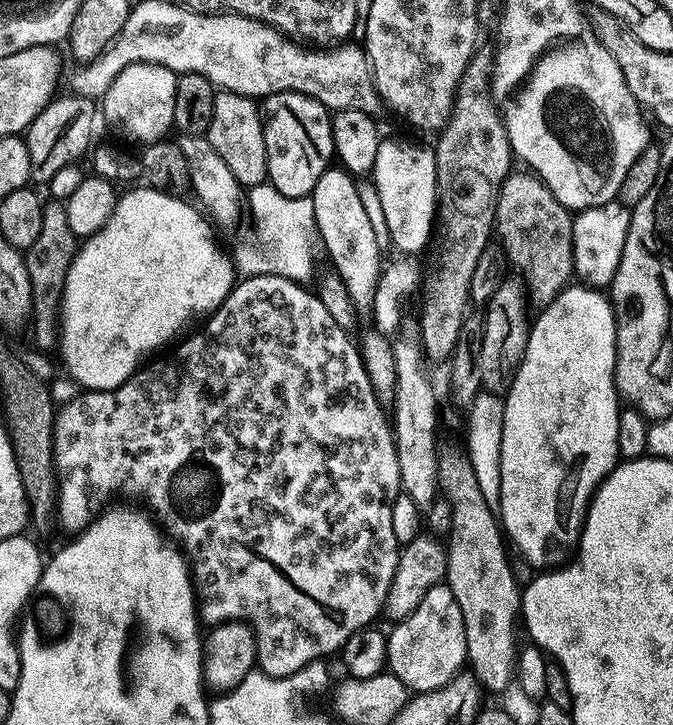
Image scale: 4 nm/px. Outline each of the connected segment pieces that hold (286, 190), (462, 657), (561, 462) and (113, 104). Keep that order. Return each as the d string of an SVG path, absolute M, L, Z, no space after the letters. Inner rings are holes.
M276 92L273 96L265 96L262 108L266 113L263 122L267 183L290 198L311 197L318 178L322 178L334 160L332 116L329 109L313 96L297 92Z
M447 583L435 584L415 610L395 625L388 637L387 667L413 693L437 692L465 667L468 651L462 610Z
M569 286L561 290L548 304L543 305L539 309L540 312L535 313L534 319L531 321L528 330L528 341L526 342L526 350L524 351L524 357L520 359L520 365L516 371L516 377L512 379L512 385L508 387L506 395L503 397L504 402L504 429L502 430L502 450L500 451L500 503L498 505L498 520L502 525L503 531L506 533L507 539L516 543L518 551L524 555L524 560L528 564L533 564L536 570L556 570L561 566L567 565L569 561L573 559L574 553L577 551L580 542L580 531L584 529L584 520L588 516L588 506L592 502L592 496L595 495L597 488L599 488L601 482L612 473L612 469L616 467L618 463L618 457L620 455L618 446L618 430L620 413L622 411L621 401L618 399L618 393L616 390L616 312L612 309L612 301L603 291L595 290L587 286Z
M131 64L110 82L106 94L99 101L98 108L105 120L116 132L121 132L128 140L141 140L147 146L153 140L169 135L173 127L174 94L177 73L166 66L157 64ZM169 128L169 132L168 132Z

